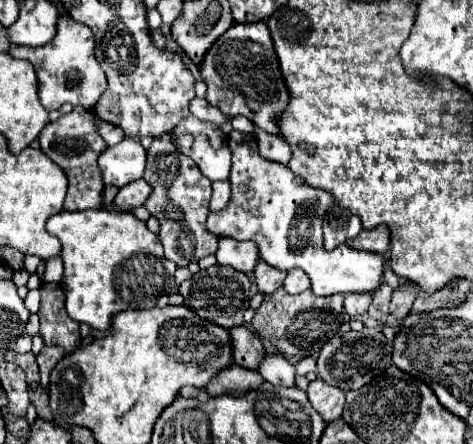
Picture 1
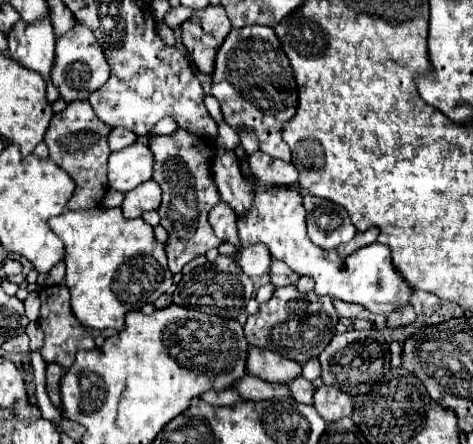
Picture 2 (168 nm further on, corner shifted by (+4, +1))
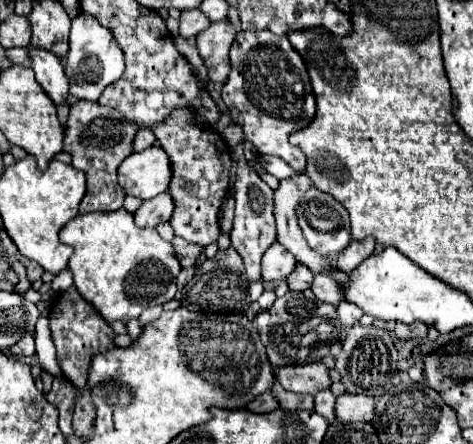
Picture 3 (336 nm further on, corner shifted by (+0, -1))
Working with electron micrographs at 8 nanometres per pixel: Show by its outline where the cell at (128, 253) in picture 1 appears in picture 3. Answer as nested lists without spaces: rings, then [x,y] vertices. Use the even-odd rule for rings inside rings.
[[[125,209],[77,215],[61,229],[59,237],[75,249],[69,261],[75,287],[109,323],[117,319],[127,323],[139,317],[145,307],[163,305],[177,293],[175,279],[181,265],[173,245],[163,241],[155,229],[137,227]]]

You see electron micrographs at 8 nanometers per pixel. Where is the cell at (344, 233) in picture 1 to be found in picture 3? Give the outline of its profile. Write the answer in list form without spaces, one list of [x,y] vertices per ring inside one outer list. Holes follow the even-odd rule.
[[[311,187],[301,197],[301,203],[297,205],[297,221],[299,221],[299,227],[303,229],[303,235],[305,235],[307,243],[309,243],[309,247],[313,247],[315,251],[321,251],[323,255],[335,257],[351,241],[351,235],[349,235],[349,215],[347,215],[345,207],[333,195],[323,193],[317,187]]]

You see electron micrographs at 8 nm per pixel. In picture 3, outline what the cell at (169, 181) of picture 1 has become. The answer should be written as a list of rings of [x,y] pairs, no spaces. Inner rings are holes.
[[[193,109],[173,111],[161,123],[153,125],[151,131],[157,135],[161,147],[173,163],[173,183],[169,185],[169,193],[177,203],[177,211],[169,223],[175,235],[187,239],[189,243],[201,243],[201,247],[215,243],[221,233],[219,213],[223,197],[229,191],[229,169],[233,165],[225,139],[215,129],[209,131],[195,125]]]

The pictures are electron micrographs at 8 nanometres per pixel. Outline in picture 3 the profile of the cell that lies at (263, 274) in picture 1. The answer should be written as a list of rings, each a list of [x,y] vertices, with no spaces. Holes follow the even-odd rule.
[[[297,265],[297,271],[287,277],[287,285],[291,291],[305,291],[313,285],[313,273],[305,265]]]

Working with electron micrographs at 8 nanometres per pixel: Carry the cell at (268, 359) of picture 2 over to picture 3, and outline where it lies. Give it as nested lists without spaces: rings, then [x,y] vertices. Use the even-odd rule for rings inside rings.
[[[323,363],[281,367],[277,369],[277,381],[283,385],[285,391],[309,393],[309,395],[315,395],[317,391],[331,387],[329,369]]]

